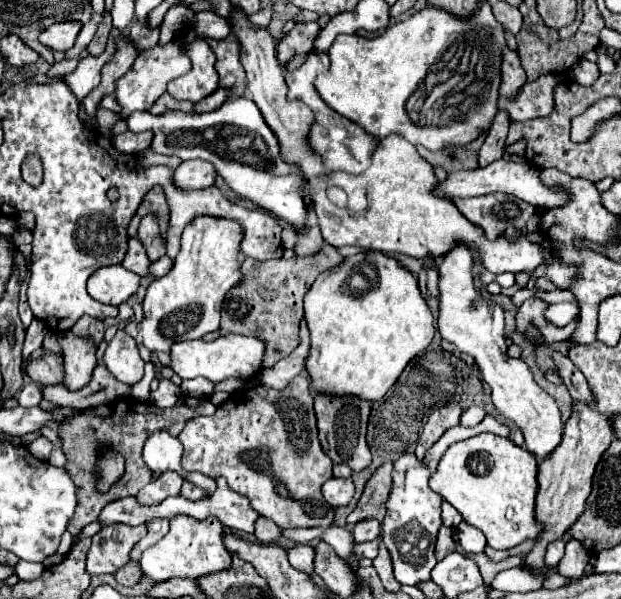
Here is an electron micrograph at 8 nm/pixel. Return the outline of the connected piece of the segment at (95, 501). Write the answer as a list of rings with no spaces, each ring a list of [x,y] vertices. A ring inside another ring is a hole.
[[[181,396],[181,402],[173,408],[157,408],[151,402],[137,402],[137,400],[119,400],[113,406],[113,414],[109,418],[97,418],[91,412],[83,412],[77,414],[73,418],[67,418],[63,422],[59,422],[59,436],[63,440],[63,452],[67,458],[67,464],[63,466],[63,470],[71,476],[75,488],[77,488],[77,508],[75,514],[71,516],[67,530],[75,536],[81,532],[83,526],[87,526],[89,522],[95,522],[101,508],[105,508],[105,504],[125,498],[125,496],[135,496],[145,484],[149,484],[153,480],[153,472],[149,470],[149,478],[147,478],[147,466],[141,458],[141,450],[143,444],[147,440],[149,434],[153,434],[159,428],[169,430],[173,436],[177,436],[185,422],[189,418],[195,416],[211,416],[217,408],[207,400],[207,398],[191,398],[191,396]],[[101,448],[115,448],[117,452],[121,452],[125,456],[125,476],[107,492],[107,494],[99,494],[93,492],[93,482],[95,482],[95,474],[93,474],[93,464],[97,460],[97,452]]]

